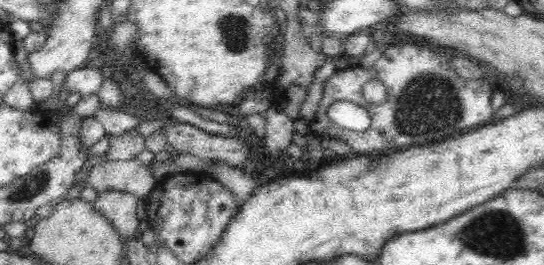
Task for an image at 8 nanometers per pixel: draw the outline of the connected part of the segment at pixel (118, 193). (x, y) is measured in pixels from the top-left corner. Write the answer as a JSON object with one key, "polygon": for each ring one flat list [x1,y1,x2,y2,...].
{"polygon":[[105,190,93,201,95,211,111,220,113,227,119,231,123,242,131,236,138,236,137,204,140,198,121,190]]}

